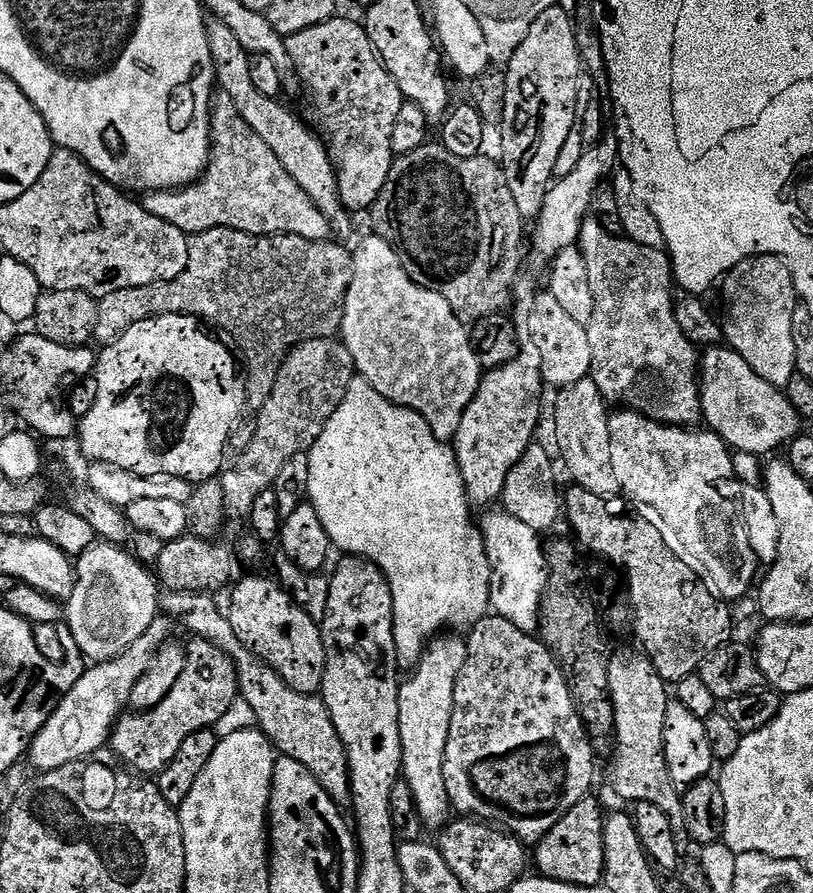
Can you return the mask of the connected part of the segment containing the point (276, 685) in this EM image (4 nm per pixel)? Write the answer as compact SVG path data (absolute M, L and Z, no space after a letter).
M165 591L160 597L160 612L168 618L181 616L184 619L185 626L193 632L193 637L218 646L236 663L236 683L239 699L250 702L250 708L254 710L256 715L257 725L260 731L271 740L273 749L280 756L289 756L294 758L294 762L302 762L302 766L306 766L306 770L310 770L310 774L314 774L318 786L322 786L322 790L326 790L326 794L330 794L330 798L341 810L351 809L352 783L348 773L346 750L342 746L342 738L338 738L338 730L334 730L334 722L330 718L323 699L319 695L302 694L298 690L286 686L286 682L282 682L282 678L278 678L278 674L272 667L255 659L252 652L246 650L246 646L242 646L242 642L238 642L238 638L230 626L227 615L222 611L221 605L219 608L212 600L215 599L211 595L202 592Z

